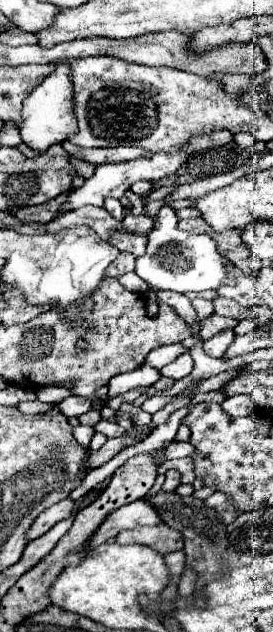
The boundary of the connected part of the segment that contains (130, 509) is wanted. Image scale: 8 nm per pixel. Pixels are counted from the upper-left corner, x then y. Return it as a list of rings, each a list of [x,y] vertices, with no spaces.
[[[138,499],[134,503],[120,507],[120,509],[114,509],[102,521],[102,525],[94,531],[86,549],[94,549],[94,547],[106,543],[108,539],[116,537],[122,529],[136,529],[142,525],[158,525],[158,523],[162,523],[162,521],[160,521],[156,509],[150,503],[146,503],[144,499]]]

